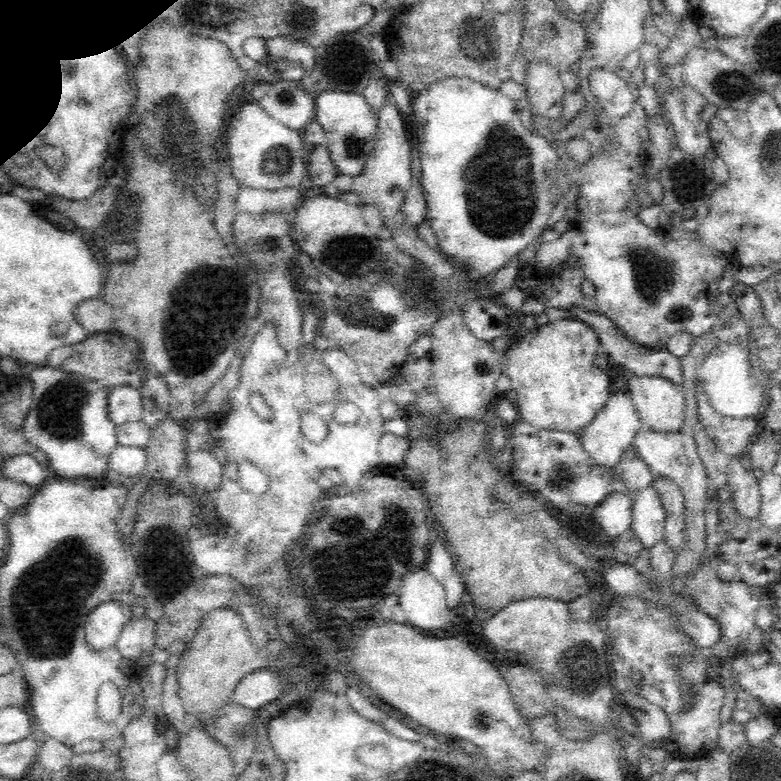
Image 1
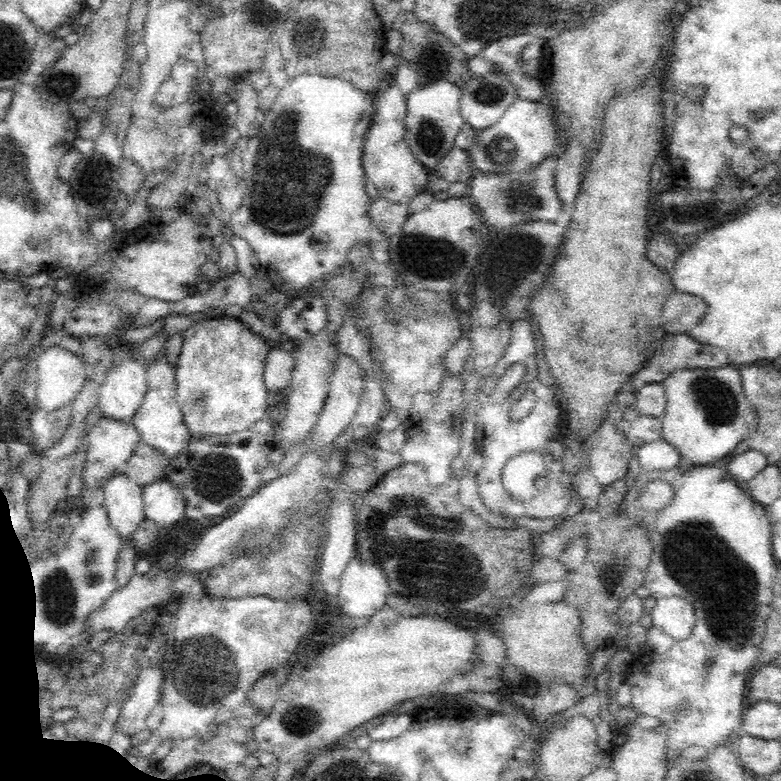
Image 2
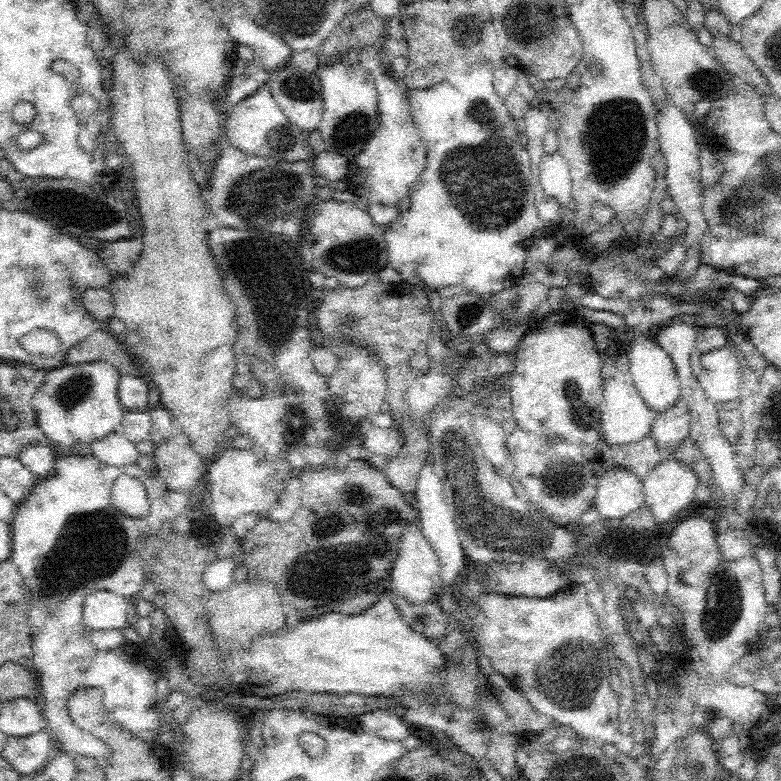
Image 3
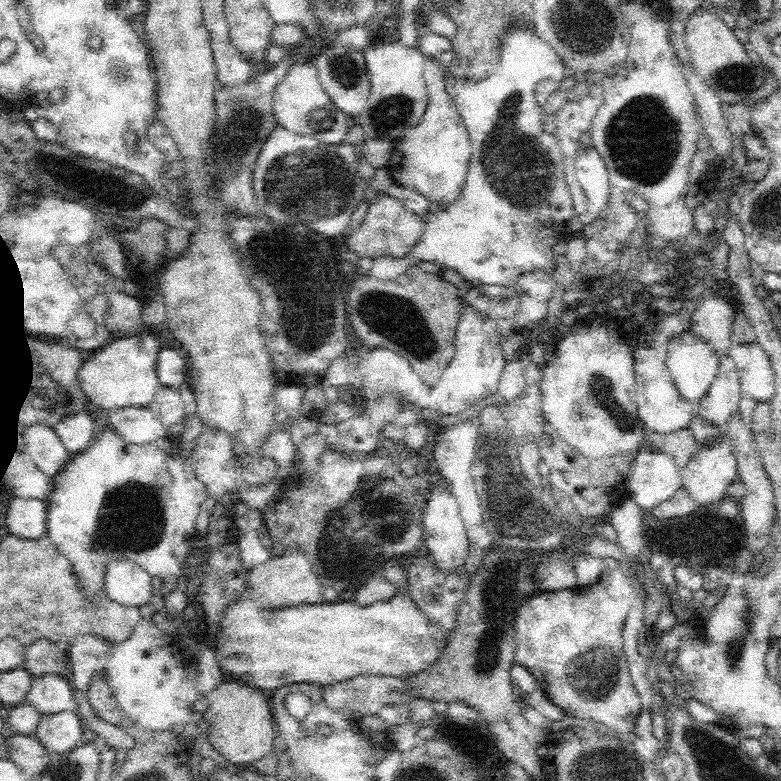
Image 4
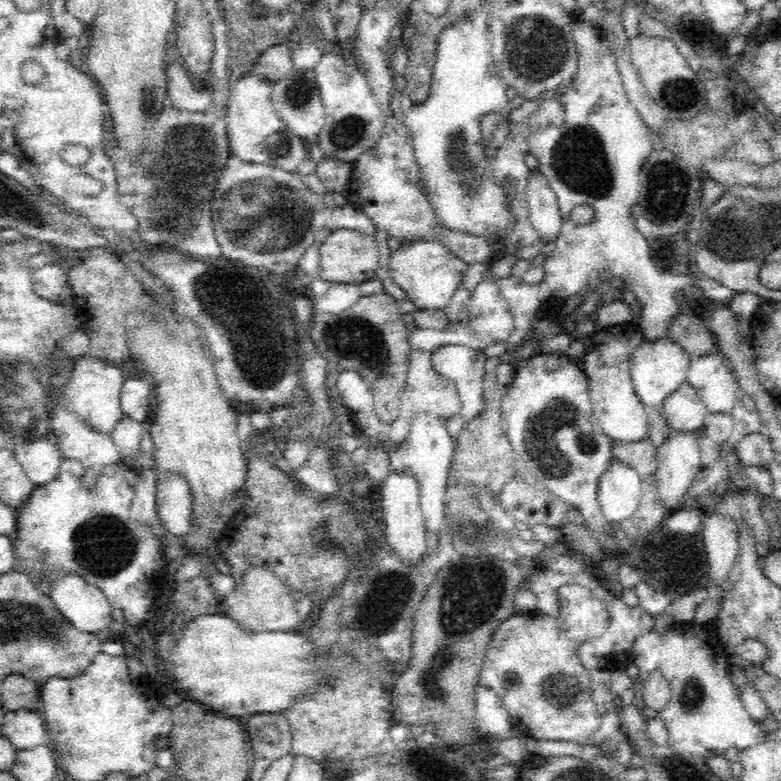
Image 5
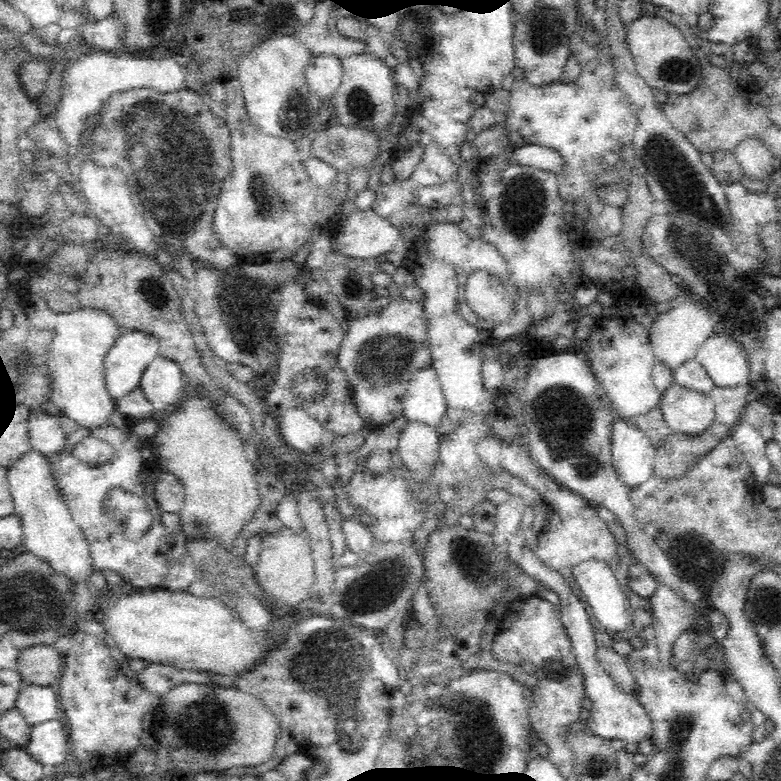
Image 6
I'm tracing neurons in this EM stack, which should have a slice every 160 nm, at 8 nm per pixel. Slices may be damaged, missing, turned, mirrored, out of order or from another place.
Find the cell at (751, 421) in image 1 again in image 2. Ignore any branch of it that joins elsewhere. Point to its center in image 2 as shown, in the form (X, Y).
(47, 428)

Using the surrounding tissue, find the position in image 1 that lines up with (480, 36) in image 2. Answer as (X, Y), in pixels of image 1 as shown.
(300, 36)

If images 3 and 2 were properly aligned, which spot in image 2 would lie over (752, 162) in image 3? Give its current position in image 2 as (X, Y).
(28, 162)

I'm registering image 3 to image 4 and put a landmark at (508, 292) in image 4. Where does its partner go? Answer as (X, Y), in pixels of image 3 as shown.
(471, 300)

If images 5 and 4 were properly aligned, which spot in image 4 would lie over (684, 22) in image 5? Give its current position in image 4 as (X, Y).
(737, 5)

